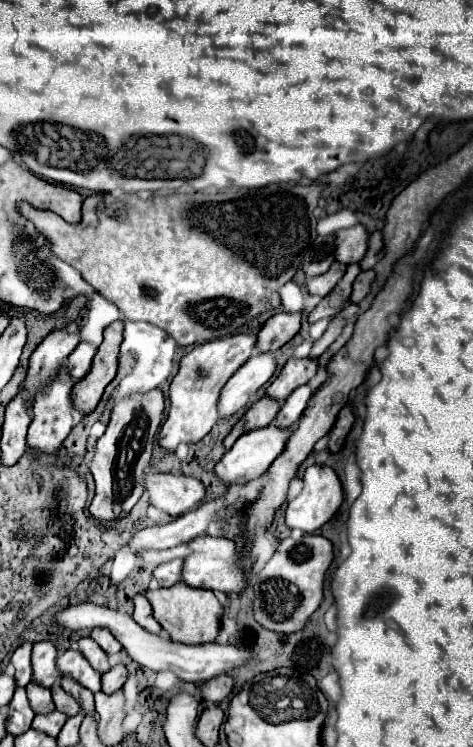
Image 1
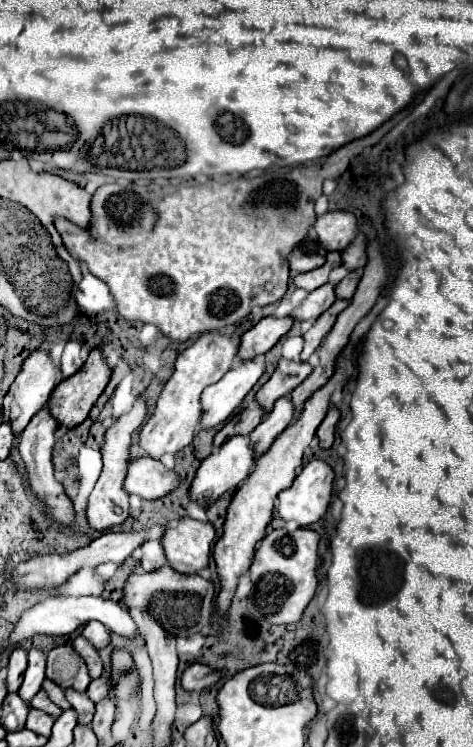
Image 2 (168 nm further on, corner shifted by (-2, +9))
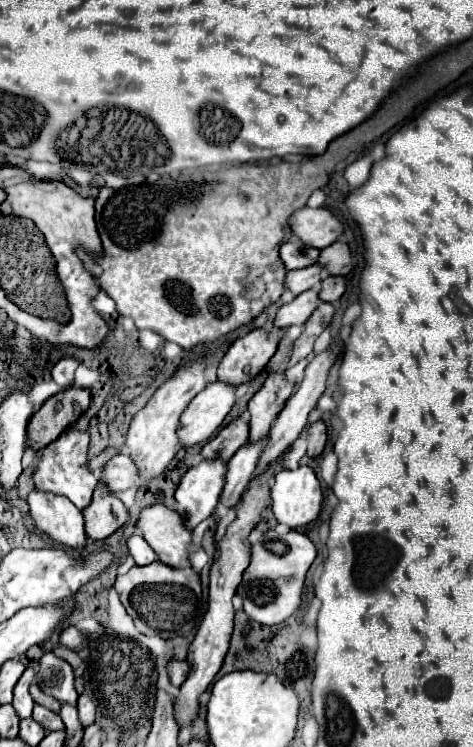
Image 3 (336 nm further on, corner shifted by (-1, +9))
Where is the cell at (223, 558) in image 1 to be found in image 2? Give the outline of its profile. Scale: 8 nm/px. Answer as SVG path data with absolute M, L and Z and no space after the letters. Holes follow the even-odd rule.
M181 519L175 527L167 527L167 535L163 537L163 547L169 565L185 575L195 575L201 569L209 567L209 555L211 555L211 543L215 543L217 533L211 523L201 523L195 519Z

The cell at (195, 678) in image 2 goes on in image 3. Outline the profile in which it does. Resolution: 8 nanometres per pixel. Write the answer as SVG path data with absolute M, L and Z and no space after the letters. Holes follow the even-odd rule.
M170 661L168 663L168 675L170 675L170 683L174 687L180 687L184 681L186 681L186 675L188 675L188 663L186 661Z

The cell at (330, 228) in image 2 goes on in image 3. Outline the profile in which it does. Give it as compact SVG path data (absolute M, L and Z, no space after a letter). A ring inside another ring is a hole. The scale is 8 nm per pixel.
M302 207L290 217L290 231L308 247L324 249L342 235L342 223L328 209Z

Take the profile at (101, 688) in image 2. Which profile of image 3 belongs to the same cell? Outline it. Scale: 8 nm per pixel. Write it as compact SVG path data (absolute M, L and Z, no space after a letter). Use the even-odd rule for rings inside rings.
M82 693L78 697L78 719L82 727L88 727L90 723L94 723L94 715L96 715L96 701L90 699L88 693Z

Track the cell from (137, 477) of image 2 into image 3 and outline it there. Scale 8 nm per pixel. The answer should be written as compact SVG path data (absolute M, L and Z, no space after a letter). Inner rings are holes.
M114 455L100 473L100 483L104 483L112 493L126 491L126 489L138 489L138 469L134 467L134 461L128 455Z

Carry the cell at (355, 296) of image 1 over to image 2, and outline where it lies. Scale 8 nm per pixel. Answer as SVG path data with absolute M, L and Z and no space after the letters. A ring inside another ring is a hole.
M351 271L337 287L335 287L335 293L337 293L337 299L351 299L355 289L357 289L357 283L359 283L359 277L355 271Z

